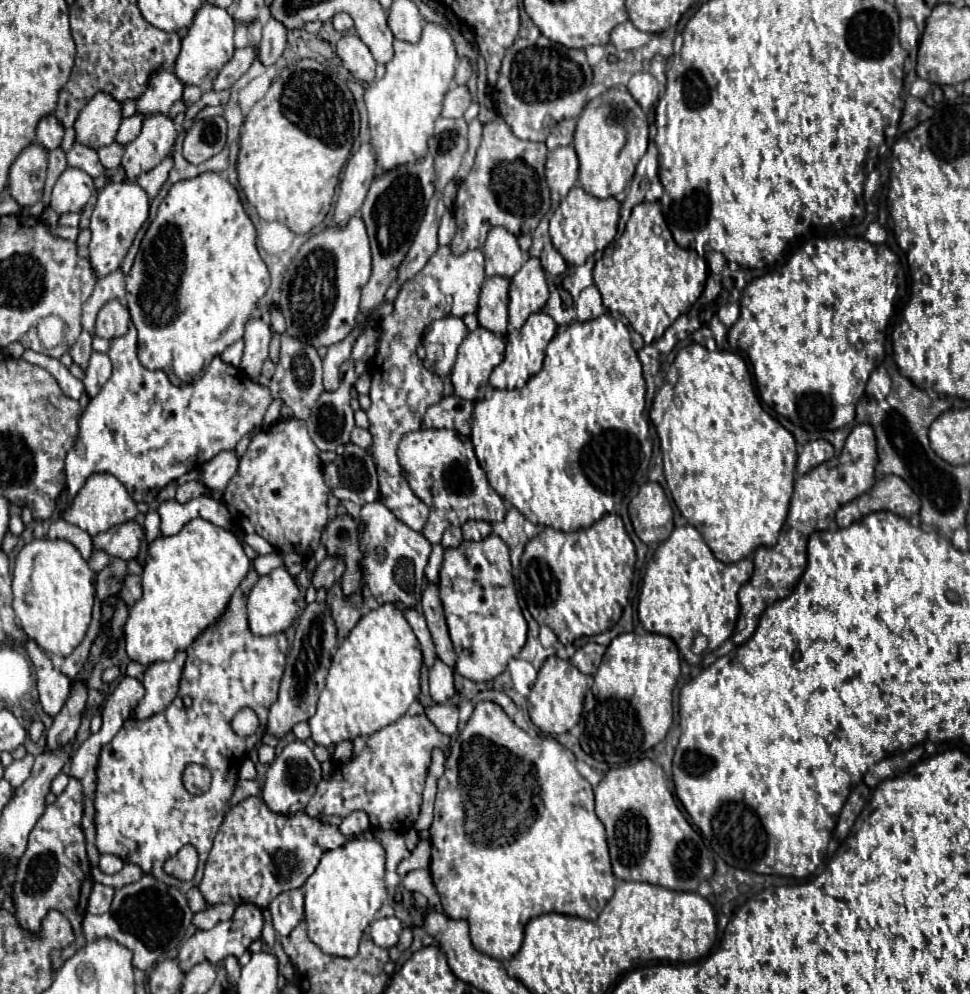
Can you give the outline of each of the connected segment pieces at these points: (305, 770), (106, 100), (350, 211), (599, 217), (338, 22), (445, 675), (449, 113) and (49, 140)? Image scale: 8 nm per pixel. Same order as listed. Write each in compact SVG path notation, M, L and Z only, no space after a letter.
M294 741L294 743L288 743L282 749L282 753L270 763L260 795L270 811L280 815L294 815L298 811L304 811L308 801L314 797L316 785L320 783L320 779L322 779L322 769L314 751L306 743Z
M96 93L80 111L74 129L76 141L92 149L114 143L122 121L122 103L116 101L110 93Z
M364 141L354 153L344 169L344 179L340 181L340 197L334 209L334 223L346 225L352 215L360 211L360 205L368 193L368 185L376 175L376 153L370 141Z
M574 187L550 219L550 237L568 265L582 265L590 255L602 251L616 235L620 219L620 203L614 197L598 199L582 187Z
M336 13L334 15L334 29L338 31L348 31L350 27L354 27L354 21L348 13Z
M438 657L430 669L430 695L436 703L448 703L454 695L454 681L452 681L452 669L444 665Z
M456 85L444 95L442 103L442 117L462 117L464 111L468 109L472 97L466 85Z
M46 115L40 119L38 129L36 129L36 141L44 149L48 149L48 151L56 149L62 143L62 137L64 137L64 127L56 119L56 115Z

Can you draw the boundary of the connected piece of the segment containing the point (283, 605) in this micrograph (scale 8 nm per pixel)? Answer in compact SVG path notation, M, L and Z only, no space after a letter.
M278 567L278 569L272 569L268 575L262 575L248 595L248 621L250 621L252 633L272 635L272 633L286 631L292 625L292 621L296 619L298 595L300 595L300 591L298 591L292 575L286 571L286 567Z

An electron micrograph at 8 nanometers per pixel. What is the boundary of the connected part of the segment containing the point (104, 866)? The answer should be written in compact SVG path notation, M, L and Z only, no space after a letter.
M100 855L98 869L100 869L102 873L114 875L114 873L118 873L122 867L124 867L124 861L120 861L120 857L116 857L116 855Z

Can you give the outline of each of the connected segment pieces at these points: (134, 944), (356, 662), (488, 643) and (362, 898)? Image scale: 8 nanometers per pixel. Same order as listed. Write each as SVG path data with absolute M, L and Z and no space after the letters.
M144 875L140 881L124 885L116 891L110 911L102 915L86 915L82 921L82 933L86 941L110 937L120 945L132 949L132 965L146 971L158 961L170 959L178 953L192 923L192 917L194 913L188 905L186 895L180 889L170 887L164 881L154 879L152 875Z
M392 603L366 613L344 639L332 659L326 687L318 699L318 711L308 721L316 745L336 745L356 737L368 737L396 723L420 695L422 649L402 611Z
M488 535L482 541L464 541L456 549L446 549L438 587L458 655L456 671L470 681L494 679L520 653L528 629L516 597L508 545L496 535Z
M350 839L344 847L324 853L320 859L320 865L316 867L316 873L306 881L304 891L304 907L306 907L306 925L308 925L308 937L326 953L336 957L354 957L358 953L358 943L364 933L364 929L374 919L376 911L382 907L382 897L386 897L386 885L384 885L384 847L374 839Z

